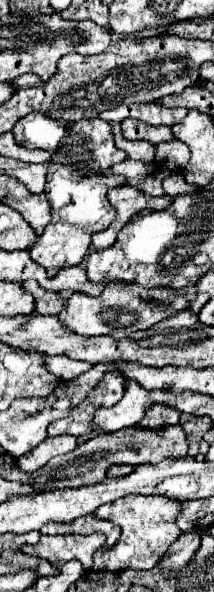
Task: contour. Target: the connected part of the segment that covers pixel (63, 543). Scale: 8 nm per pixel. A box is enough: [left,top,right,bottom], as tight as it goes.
[21,534,105,568]

